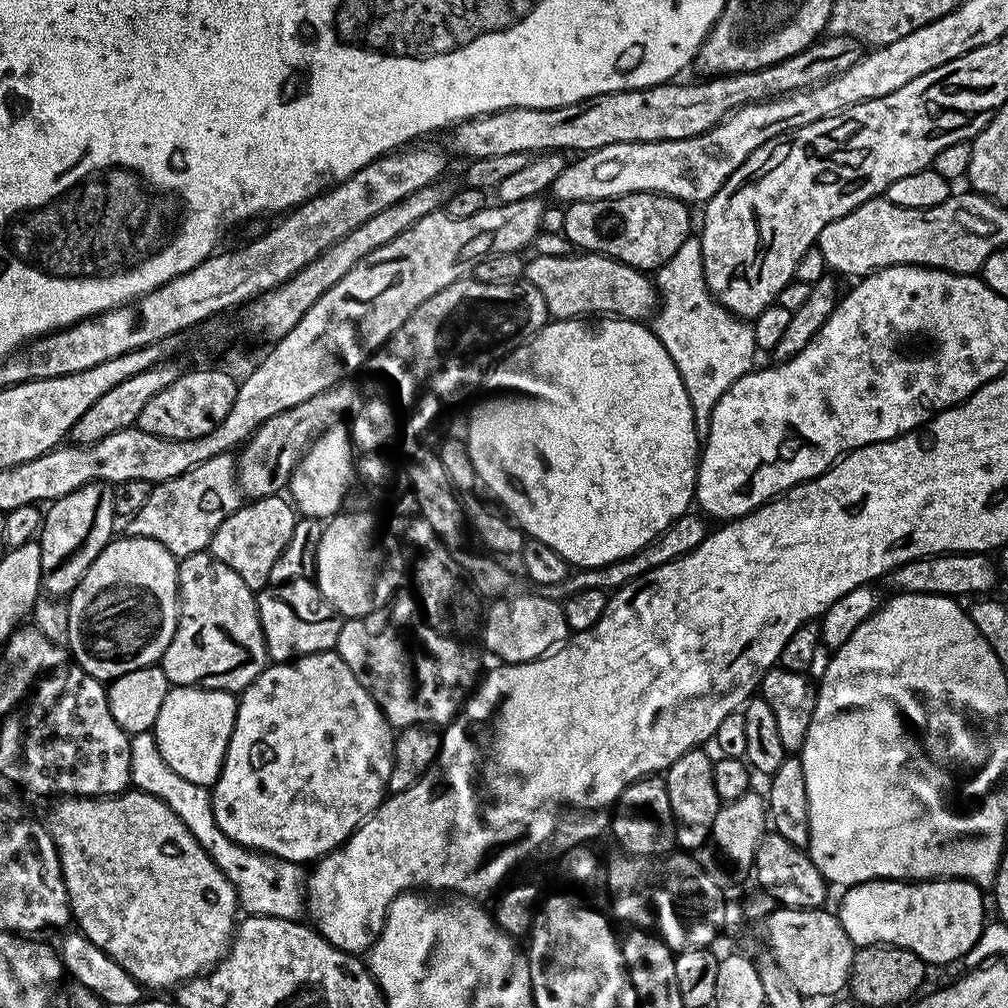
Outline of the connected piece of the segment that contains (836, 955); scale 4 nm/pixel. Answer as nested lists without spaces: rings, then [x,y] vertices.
[[[773,907],[763,917],[764,936],[768,939],[768,948],[771,959],[794,982],[794,986],[806,998],[812,996],[832,996],[835,992],[844,992],[848,986],[850,966],[854,962],[856,945],[850,942],[846,930],[842,930],[842,922],[835,911],[828,912],[824,908],[781,908]]]

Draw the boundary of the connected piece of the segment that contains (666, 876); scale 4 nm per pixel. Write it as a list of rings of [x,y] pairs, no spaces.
[[[623,850],[617,851],[617,856],[606,860],[608,872],[608,895],[610,905],[612,904],[611,915],[617,921],[625,920],[640,930],[651,930],[659,936],[669,948],[683,950],[685,948],[706,948],[713,942],[716,934],[723,926],[723,908],[726,901],[725,894],[720,893],[721,885],[708,875],[703,863],[699,859],[691,860],[691,855],[668,854],[663,858],[654,856],[634,856]]]

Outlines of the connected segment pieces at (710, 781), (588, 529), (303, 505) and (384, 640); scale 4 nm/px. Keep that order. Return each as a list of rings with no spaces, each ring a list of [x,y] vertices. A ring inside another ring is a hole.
[[[703,747],[690,749],[668,767],[664,776],[666,794],[670,794],[670,810],[676,819],[676,842],[684,850],[700,848],[703,844],[705,847],[709,843],[714,818],[718,818],[722,807],[718,790],[714,790],[714,760],[704,751]]]
[[[580,318],[575,320],[552,320],[545,324],[544,329],[536,333],[531,340],[527,340],[527,342],[521,344],[520,347],[515,348],[511,356],[507,357],[503,362],[497,363],[495,367],[487,373],[486,388],[487,384],[492,393],[473,410],[472,421],[468,424],[468,436],[466,435],[468,453],[470,454],[470,460],[476,471],[477,481],[479,481],[483,487],[485,484],[485,486],[504,503],[505,509],[503,508],[503,511],[515,521],[521,532],[538,542],[546,542],[546,546],[551,546],[553,550],[558,550],[558,554],[562,554],[562,558],[566,558],[566,562],[569,566],[575,566],[577,569],[604,568],[610,562],[618,562],[622,558],[626,558],[630,554],[642,550],[642,546],[649,544],[656,536],[661,536],[679,516],[685,515],[685,513],[691,509],[688,507],[693,507],[696,494],[696,470],[700,466],[702,441],[696,436],[694,410],[690,406],[690,398],[686,394],[686,386],[678,374],[678,366],[674,366],[670,354],[666,354],[666,346],[662,346],[662,342],[658,342],[655,332],[652,331],[647,323],[637,322],[635,320],[621,320],[619,318],[600,318],[595,322],[585,322]]]
[[[339,422],[317,435],[308,445],[304,457],[296,463],[288,480],[287,491],[292,492],[291,503],[304,516],[331,518],[345,507],[344,495],[352,484],[352,476],[354,480],[354,447],[349,435],[349,425]]]
[[[397,594],[370,614],[345,619],[335,651],[342,662],[354,670],[354,678],[358,678],[358,682],[362,682],[364,689],[374,697],[388,723],[399,730],[415,724],[446,726],[460,713],[460,708],[482,676],[479,654],[460,644],[463,643],[459,639],[428,623],[415,595]]]

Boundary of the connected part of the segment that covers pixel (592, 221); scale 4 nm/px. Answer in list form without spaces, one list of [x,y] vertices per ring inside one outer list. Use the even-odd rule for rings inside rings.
[[[631,192],[615,200],[577,200],[564,212],[563,234],[577,249],[609,256],[649,274],[661,268],[693,235],[689,205],[656,192]]]

